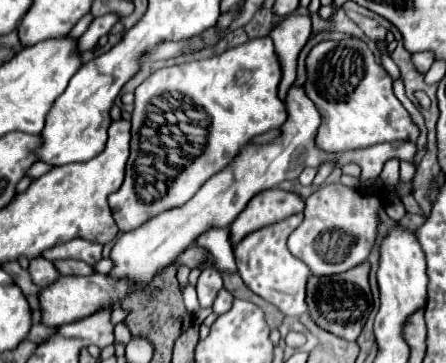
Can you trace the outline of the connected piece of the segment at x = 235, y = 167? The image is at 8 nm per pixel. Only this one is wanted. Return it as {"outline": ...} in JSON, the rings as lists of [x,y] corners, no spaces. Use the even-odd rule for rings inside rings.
{"outline":[[[292,85],[288,89],[284,103],[286,103],[288,119],[280,127],[280,137],[276,141],[264,143],[264,145],[242,147],[242,151],[234,157],[234,161],[224,171],[218,171],[214,177],[210,177],[188,203],[184,203],[182,207],[174,207],[170,211],[164,211],[156,215],[154,219],[148,219],[146,223],[142,223],[138,229],[124,233],[110,251],[110,261],[114,263],[114,267],[110,269],[108,275],[112,279],[126,279],[134,285],[150,283],[152,277],[160,273],[166,265],[174,263],[178,255],[184,253],[196,241],[196,237],[200,237],[202,233],[214,227],[228,227],[254,195],[266,189],[274,189],[278,183],[286,179],[298,179],[298,175],[306,167],[306,155],[308,155],[308,167],[314,167],[314,169],[318,169],[326,161],[334,161],[334,167],[356,163],[362,169],[362,179],[376,179],[384,163],[392,157],[414,163],[416,145],[406,143],[406,141],[380,143],[368,149],[342,151],[342,153],[320,151],[314,141],[316,129],[320,127],[320,113],[316,105],[308,99],[304,87]],[[290,157],[292,157],[292,173],[290,173]]]}

